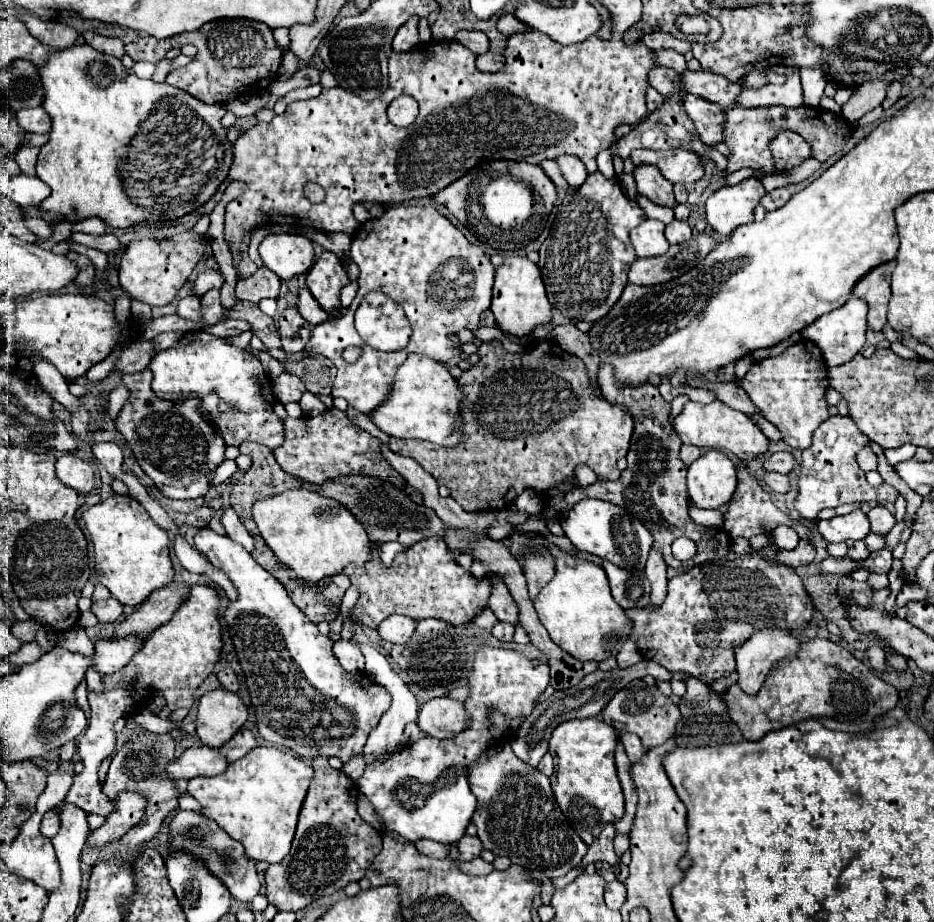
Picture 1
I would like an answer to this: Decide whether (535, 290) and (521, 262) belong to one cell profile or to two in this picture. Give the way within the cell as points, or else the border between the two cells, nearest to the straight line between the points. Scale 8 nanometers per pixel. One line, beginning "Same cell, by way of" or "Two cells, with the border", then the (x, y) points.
Same cell, by way of (525, 275)

